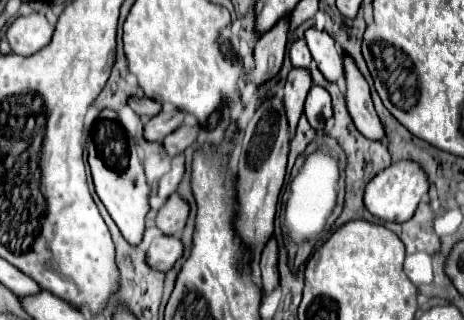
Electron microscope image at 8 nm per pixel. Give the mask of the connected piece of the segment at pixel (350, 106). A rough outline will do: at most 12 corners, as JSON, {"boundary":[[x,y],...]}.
{"boundary":[[343,52],[345,100],[355,128],[383,140],[371,90]]}

